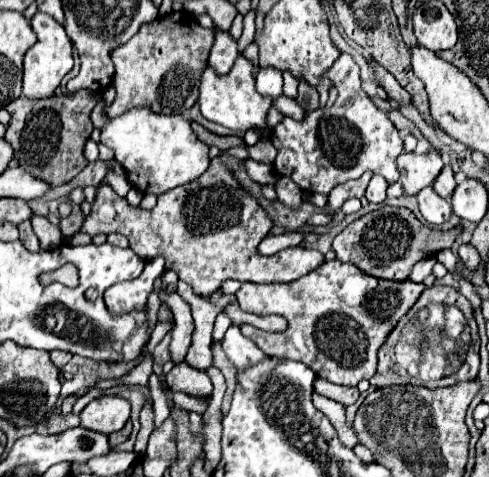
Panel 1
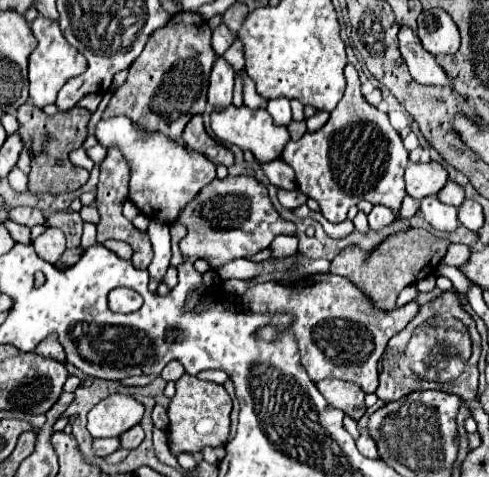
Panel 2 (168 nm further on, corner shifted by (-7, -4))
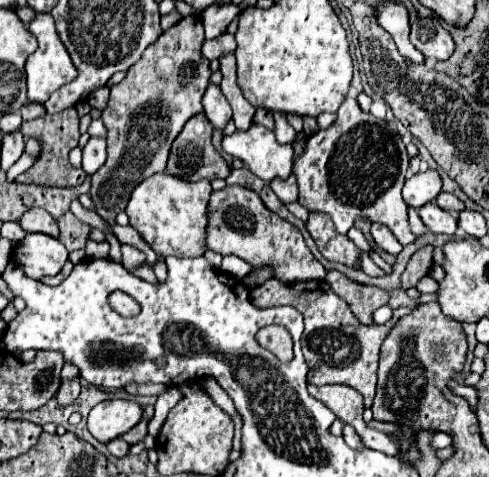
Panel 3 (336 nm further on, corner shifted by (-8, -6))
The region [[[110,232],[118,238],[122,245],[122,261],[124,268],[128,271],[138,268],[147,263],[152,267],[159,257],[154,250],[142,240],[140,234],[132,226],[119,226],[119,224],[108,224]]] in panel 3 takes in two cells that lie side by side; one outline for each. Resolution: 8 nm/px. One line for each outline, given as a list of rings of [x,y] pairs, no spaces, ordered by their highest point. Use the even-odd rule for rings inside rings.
[[[108,224],[108,228],[110,228],[110,232],[118,238],[118,242],[120,242],[121,245],[128,244],[135,246],[137,250],[141,250],[146,254],[147,264],[152,267],[154,262],[157,261],[157,258],[159,257],[156,253],[154,253],[154,250],[142,240],[140,234],[132,228],[132,226],[119,226],[119,224]]]
[[[123,244],[122,245],[122,261],[124,268],[128,271],[133,271],[133,269],[138,268],[138,266],[144,265],[147,263],[146,254],[141,250],[137,250],[135,246]]]

